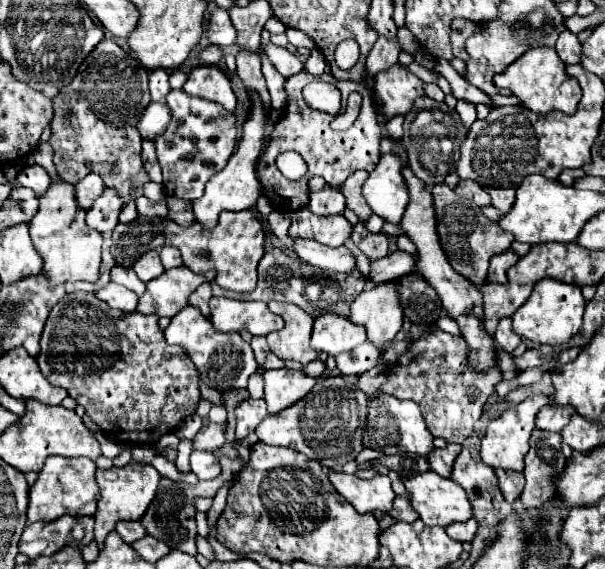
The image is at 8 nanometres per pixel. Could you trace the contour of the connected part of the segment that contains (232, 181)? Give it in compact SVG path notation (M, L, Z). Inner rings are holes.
M250 90L250 98L252 98L252 114L250 114L250 118L244 124L244 136L242 136L242 140L238 144L238 152L230 158L230 162L226 164L226 168L222 172L218 172L216 176L210 178L210 182L206 184L204 196L192 202L194 220L204 230L210 230L210 228L214 228L218 224L220 212L224 212L224 210L246 210L246 208L252 208L256 204L258 196L262 194L260 182L256 180L256 174L254 174L254 162L256 162L256 158L260 154L260 148L262 148L266 114L264 114L260 96Z

